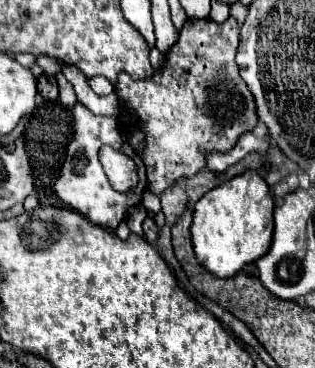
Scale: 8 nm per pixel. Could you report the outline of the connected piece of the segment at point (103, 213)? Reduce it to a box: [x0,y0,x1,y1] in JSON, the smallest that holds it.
[53,103,139,229]

